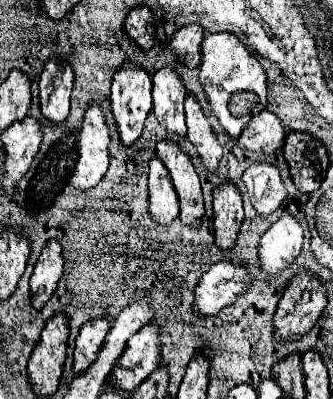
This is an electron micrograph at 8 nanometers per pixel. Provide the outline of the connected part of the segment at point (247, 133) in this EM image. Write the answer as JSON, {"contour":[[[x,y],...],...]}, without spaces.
{"contour":[[[260,111],[250,117],[248,125],[242,129],[238,137],[238,147],[270,155],[284,145],[284,127],[280,119],[270,111]]]}

